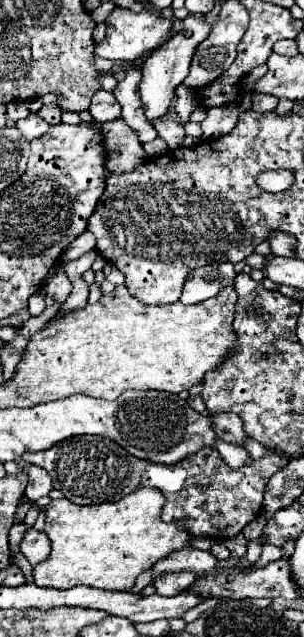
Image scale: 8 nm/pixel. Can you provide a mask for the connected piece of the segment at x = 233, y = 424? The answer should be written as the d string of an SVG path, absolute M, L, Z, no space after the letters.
M231 412L211 414L211 426L213 426L215 434L225 442L235 442L235 444L243 446L243 440L247 438L247 434L243 430L243 422L239 420L237 414L231 414Z

